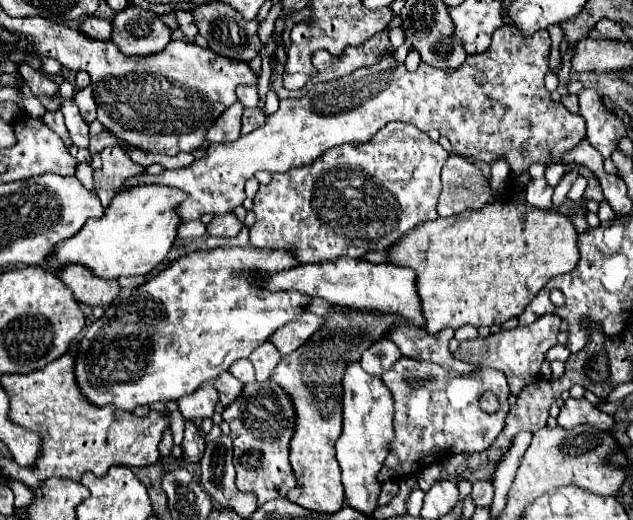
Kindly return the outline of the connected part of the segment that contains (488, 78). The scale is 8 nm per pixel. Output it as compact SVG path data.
M503 25L499 27L495 33L493 33L493 39L491 39L491 47L479 55L467 55L467 59L463 61L463 65L453 73L453 75L445 75L441 69L437 67L431 67L431 65L419 65L419 69L415 73L407 73L403 65L397 65L393 61L391 55L383 55L383 59L373 65L373 67L363 67L363 69L357 69L355 73L351 73L351 77L343 77L339 81L329 81L329 83L317 83L305 97L301 99L285 99L281 101L279 109L267 117L267 123L255 131L251 131L249 135L243 135L239 137L237 141L233 143L227 143L227 145L209 145L207 149L207 155L203 159L195 159L189 167L181 167L181 169L165 169L161 175L149 175L149 173L141 173L141 175L135 175L131 179L125 181L125 185L121 187L121 191L125 189L133 189L137 185L167 185L167 187L177 187L181 191L187 193L187 199L181 201L177 207L175 207L175 213L179 215L181 221L193 221L193 219L199 219L201 215L209 213L209 215L227 215L231 213L235 207L239 207L245 199L245 183L253 177L253 173L257 171L289 171L289 169L295 169L295 167L309 167L321 153L325 153L327 149L331 147L337 147L337 145L343 145L343 143L367 143L375 131L379 131L383 125L387 125L389 121L405 121L405 123L411 123L415 125L417 129L421 131L431 131L431 129L437 129L441 135L445 135L449 141L451 141L451 147L455 151L455 155L461 155L461 157L467 157L467 159L481 159L481 161L487 161L487 163L493 163L499 155L505 155L507 161L509 161L509 167L513 173L523 173L529 169L531 163L539 161L543 165L551 165L551 163L561 163L561 155L563 151L575 147L583 137L585 137L585 121L581 115L575 115L571 111L567 111L561 103L555 103L551 99L551 93L545 89L543 85L543 77L545 73L549 71L547 63L549 63L549 51L551 51L551 39L549 39L549 33L547 31L539 31L531 37L519 37L519 31L513 27L513 25Z

